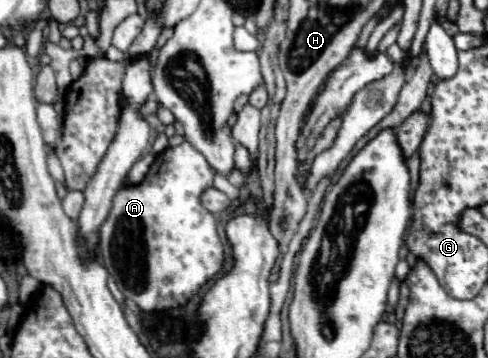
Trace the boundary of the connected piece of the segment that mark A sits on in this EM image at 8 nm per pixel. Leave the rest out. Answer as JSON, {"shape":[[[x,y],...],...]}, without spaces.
{"shape":[[[182,141],[178,147],[168,147],[164,153],[156,155],[156,161],[142,183],[122,187],[116,193],[112,211],[100,229],[100,261],[114,277],[124,297],[138,303],[144,313],[186,305],[202,285],[222,271],[224,245],[216,229],[216,217],[200,203],[200,195],[212,187],[212,179],[214,171],[206,157],[202,157],[188,141]]]}

